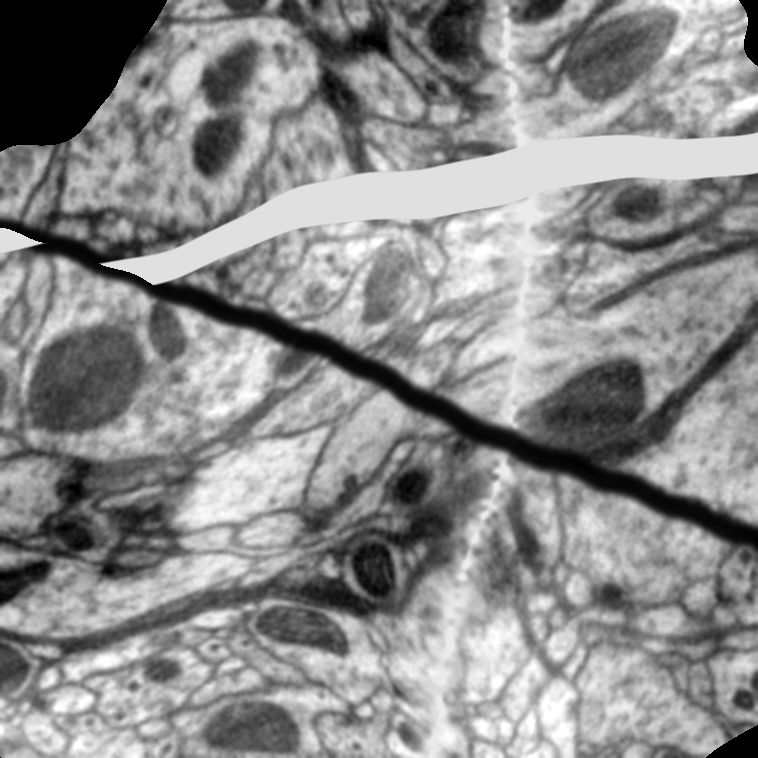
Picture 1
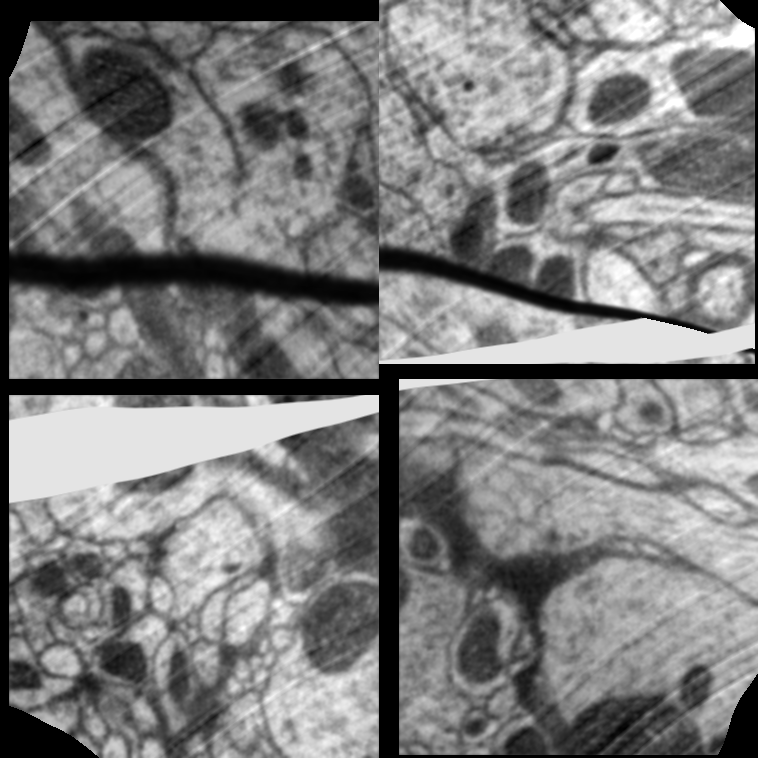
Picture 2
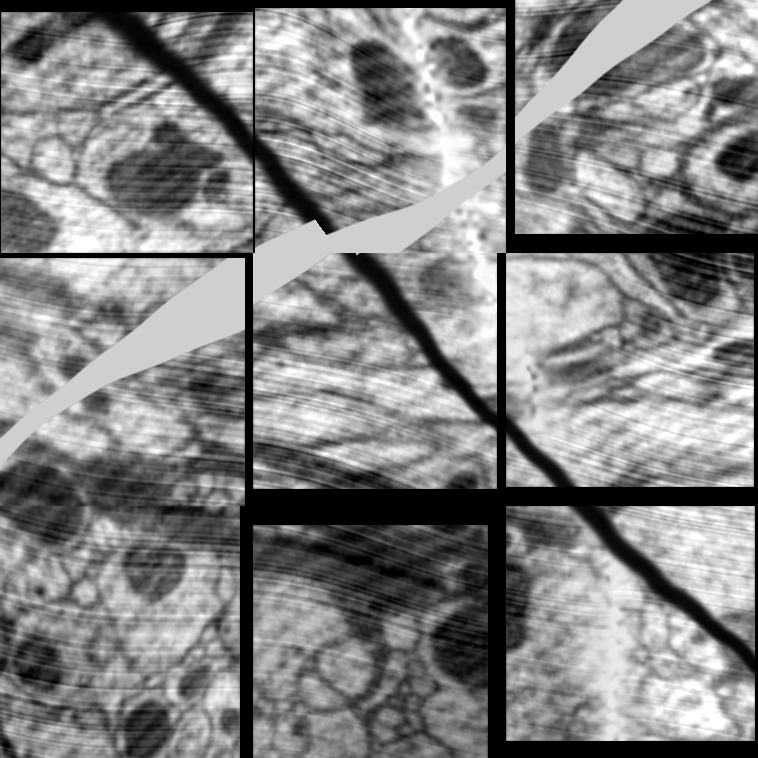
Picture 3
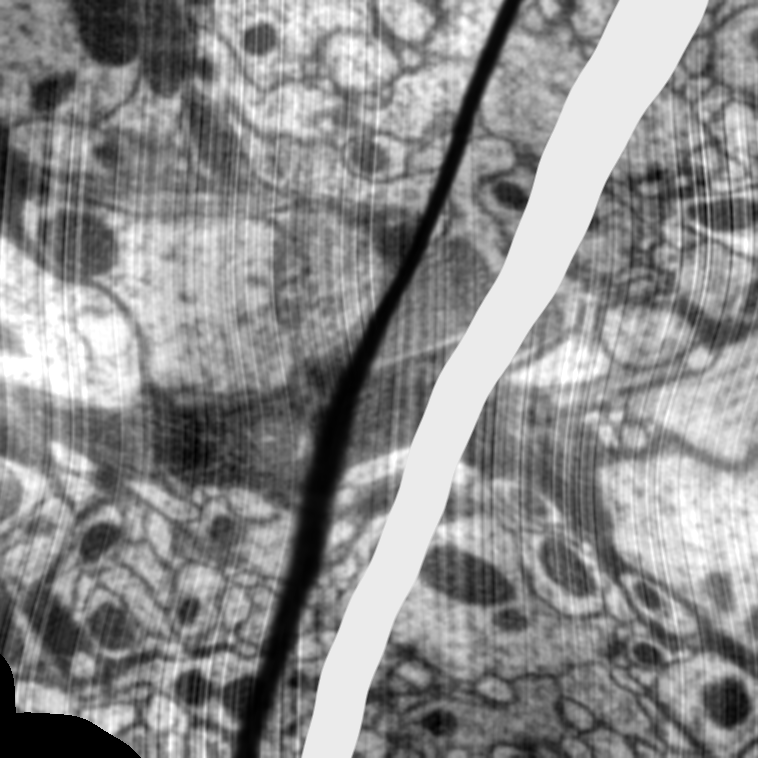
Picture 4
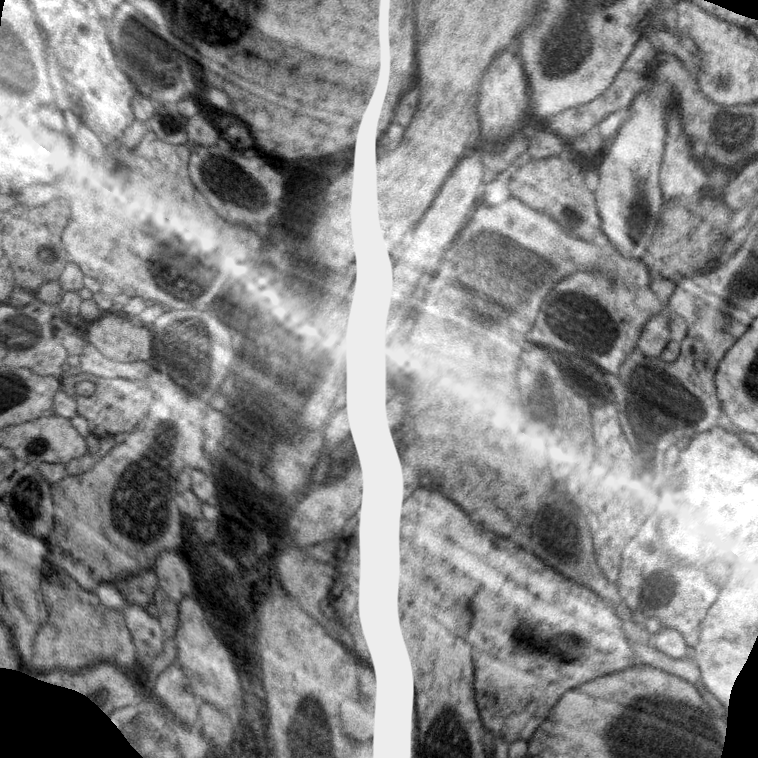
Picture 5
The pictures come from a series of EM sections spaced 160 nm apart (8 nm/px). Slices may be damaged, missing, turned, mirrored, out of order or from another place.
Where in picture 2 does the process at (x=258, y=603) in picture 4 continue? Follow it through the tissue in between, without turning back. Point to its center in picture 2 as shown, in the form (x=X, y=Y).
(x=211, y=553)

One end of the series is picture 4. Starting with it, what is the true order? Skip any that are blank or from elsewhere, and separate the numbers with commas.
4, 5, 2, 3, 1

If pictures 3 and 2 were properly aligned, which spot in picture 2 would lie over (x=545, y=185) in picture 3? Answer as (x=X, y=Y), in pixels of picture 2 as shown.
(x=554, y=248)

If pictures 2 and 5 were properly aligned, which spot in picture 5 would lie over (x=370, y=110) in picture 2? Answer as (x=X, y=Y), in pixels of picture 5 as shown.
(x=609, y=570)

